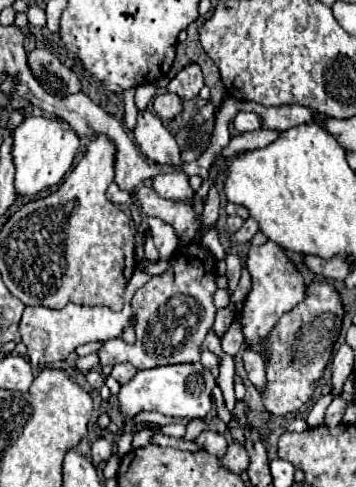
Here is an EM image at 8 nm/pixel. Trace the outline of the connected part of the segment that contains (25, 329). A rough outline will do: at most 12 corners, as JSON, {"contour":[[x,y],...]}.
{"contour":[[135,270],[125,308],[27,306],[19,322],[33,368],[77,346],[119,338],[131,298],[151,277]]}

